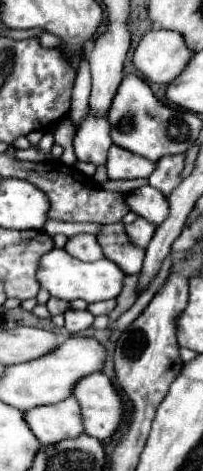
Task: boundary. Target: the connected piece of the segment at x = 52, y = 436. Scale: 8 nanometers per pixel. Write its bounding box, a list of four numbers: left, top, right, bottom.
[25,397,83,445]

